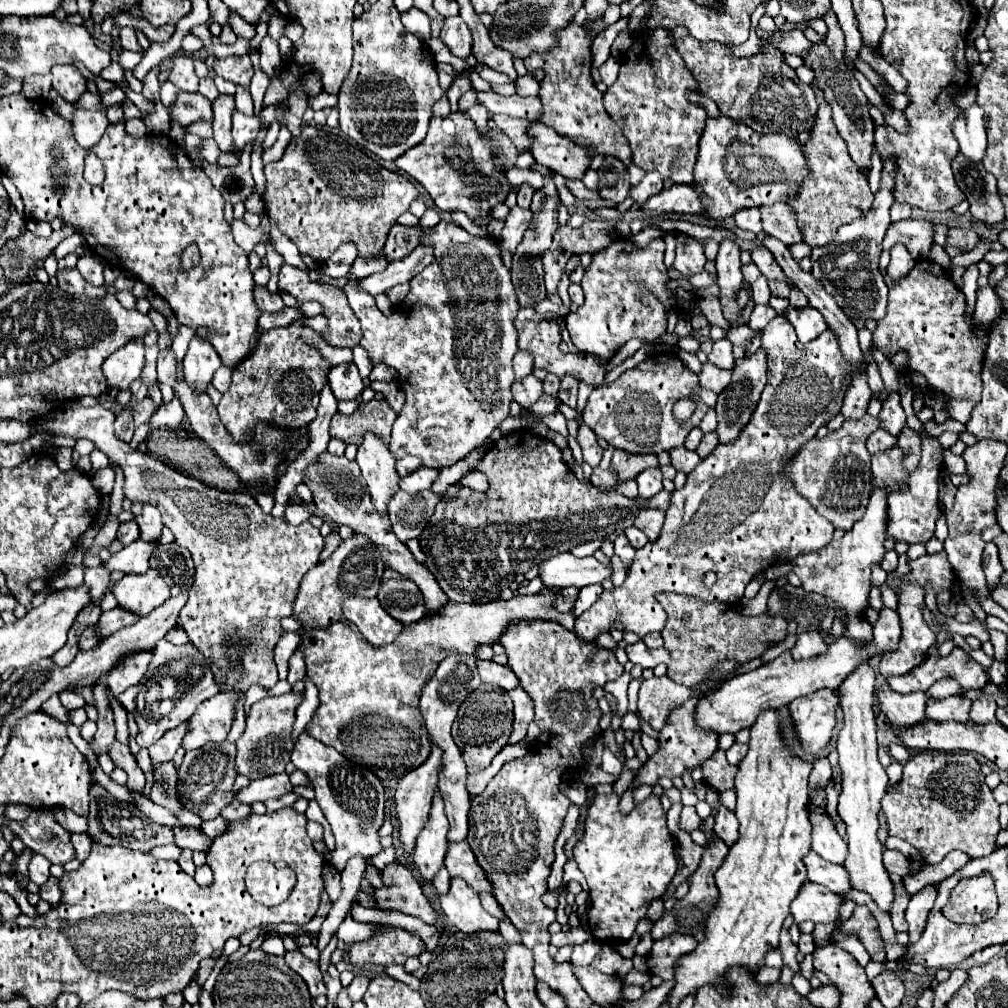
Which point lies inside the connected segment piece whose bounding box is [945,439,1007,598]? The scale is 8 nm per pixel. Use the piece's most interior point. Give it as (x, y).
(974, 509)

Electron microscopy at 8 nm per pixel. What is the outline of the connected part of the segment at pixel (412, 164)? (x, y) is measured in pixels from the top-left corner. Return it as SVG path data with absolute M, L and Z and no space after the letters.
M467 114L433 118L425 140L395 160L395 166L415 178L429 192L439 210L463 210L471 220L487 218L491 208L503 202L511 190L505 174L493 168L493 156L489 156L485 140L477 136L475 122Z

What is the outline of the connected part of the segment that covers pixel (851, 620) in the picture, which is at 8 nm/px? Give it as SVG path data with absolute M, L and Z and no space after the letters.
M875 488L867 506L865 516L849 530L841 540L831 540L825 548L819 552L805 552L799 554L793 560L793 572L799 576L805 592L817 592L827 598L831 598L837 606L849 612L847 618L847 638L853 638L857 642L869 642L873 626L861 616L861 612L867 608L869 598L869 580L871 580L871 566L875 562L883 560L885 548L885 508L887 508L887 496L893 492L891 488Z

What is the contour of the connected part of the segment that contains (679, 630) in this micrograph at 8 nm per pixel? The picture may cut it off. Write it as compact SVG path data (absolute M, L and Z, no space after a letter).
M657 594L655 598L667 612L667 624L663 628L665 650L671 654L667 676L687 688L697 686L705 678L709 668L717 664L717 660L733 658L739 662L749 662L761 656L769 642L785 640L789 620L785 620L781 614L771 618L767 614L745 616L733 604L717 600L703 602L699 598L683 594Z

